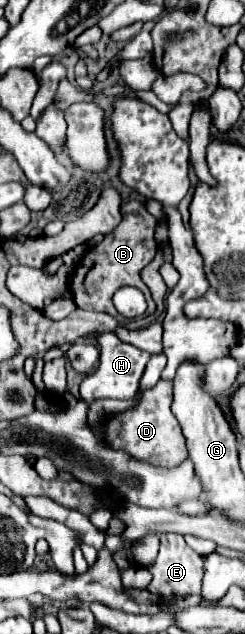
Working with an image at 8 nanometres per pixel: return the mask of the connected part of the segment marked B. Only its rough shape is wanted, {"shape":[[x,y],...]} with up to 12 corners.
{"shape":[[145,202],[77,264],[79,308],[117,318],[111,296],[135,286],[155,312],[141,270],[155,258],[157,218]]}

